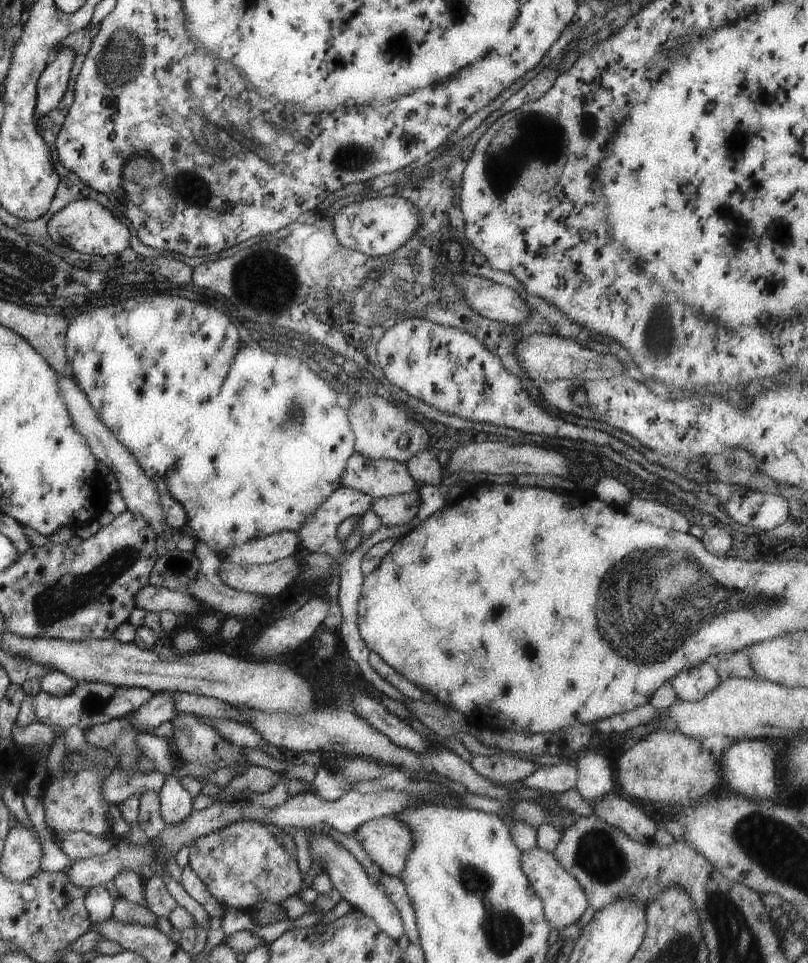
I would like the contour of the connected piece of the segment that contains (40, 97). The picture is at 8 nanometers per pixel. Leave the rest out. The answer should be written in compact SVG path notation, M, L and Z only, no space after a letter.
M56 48L37 83L34 117L43 118L61 102L73 65L73 52L69 48Z

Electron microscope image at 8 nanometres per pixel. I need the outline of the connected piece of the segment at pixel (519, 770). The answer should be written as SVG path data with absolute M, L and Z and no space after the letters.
M491 754L491 756L473 756L470 766L481 776L496 785L511 786L523 781L537 766L525 758Z

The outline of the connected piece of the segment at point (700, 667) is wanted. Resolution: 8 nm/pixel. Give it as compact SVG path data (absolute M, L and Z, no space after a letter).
M704 661L677 672L670 682L676 698L686 702L696 702L701 700L709 690L713 690L720 680L715 668Z

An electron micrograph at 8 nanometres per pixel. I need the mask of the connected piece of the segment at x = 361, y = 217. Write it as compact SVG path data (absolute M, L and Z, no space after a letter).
M399 196L369 198L339 208L333 216L331 226L335 228L335 238L341 246L363 252L367 256L381 256L391 254L395 248L407 242L411 232L419 228L419 212L415 206L411 206L407 200Z

